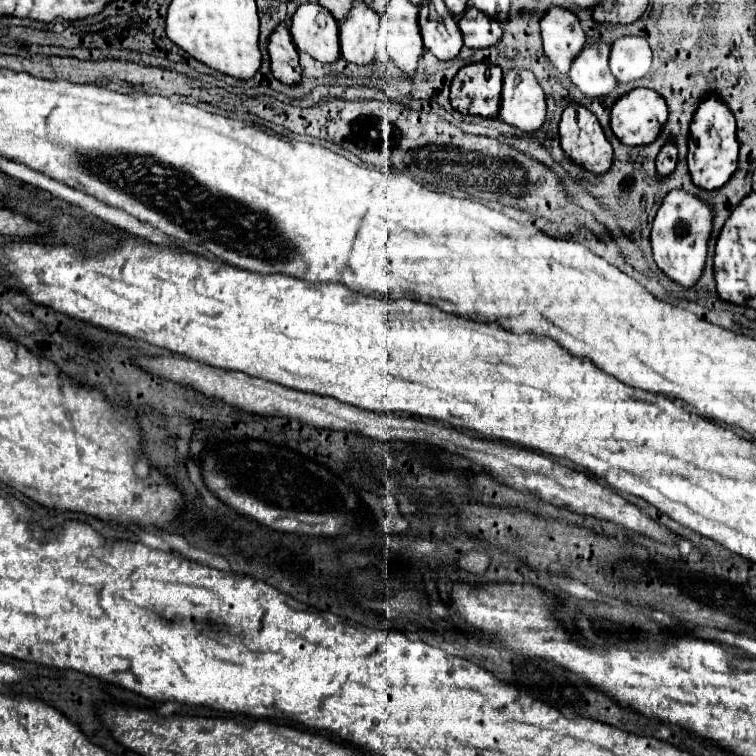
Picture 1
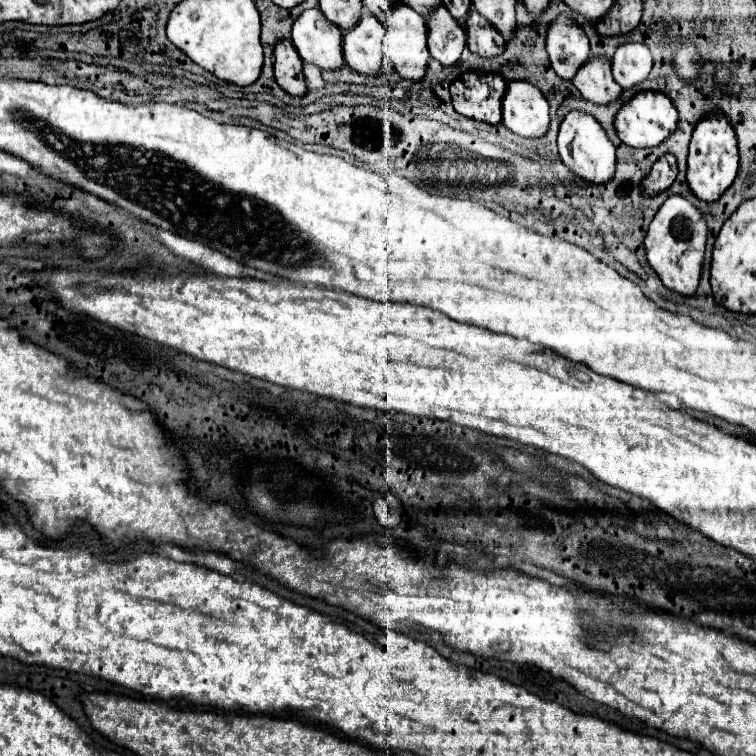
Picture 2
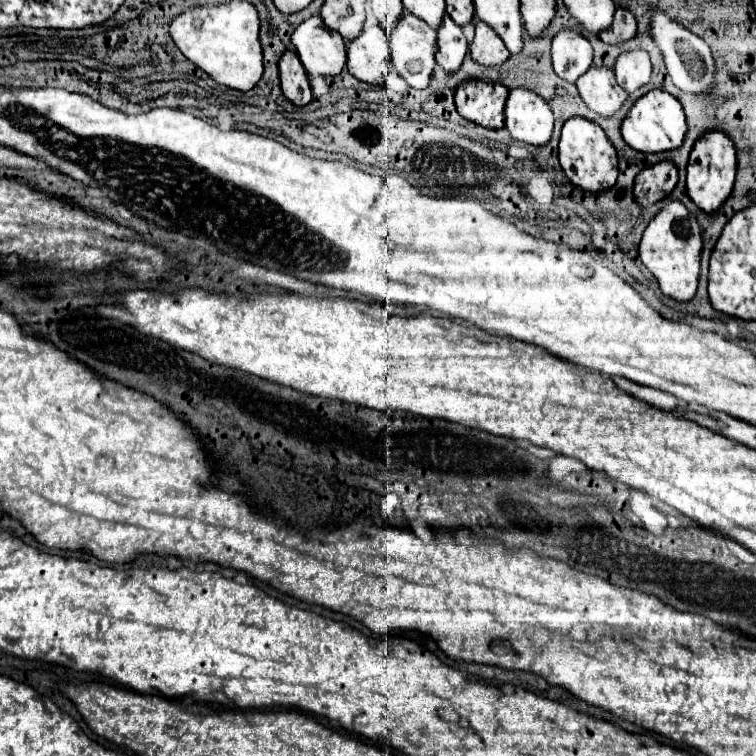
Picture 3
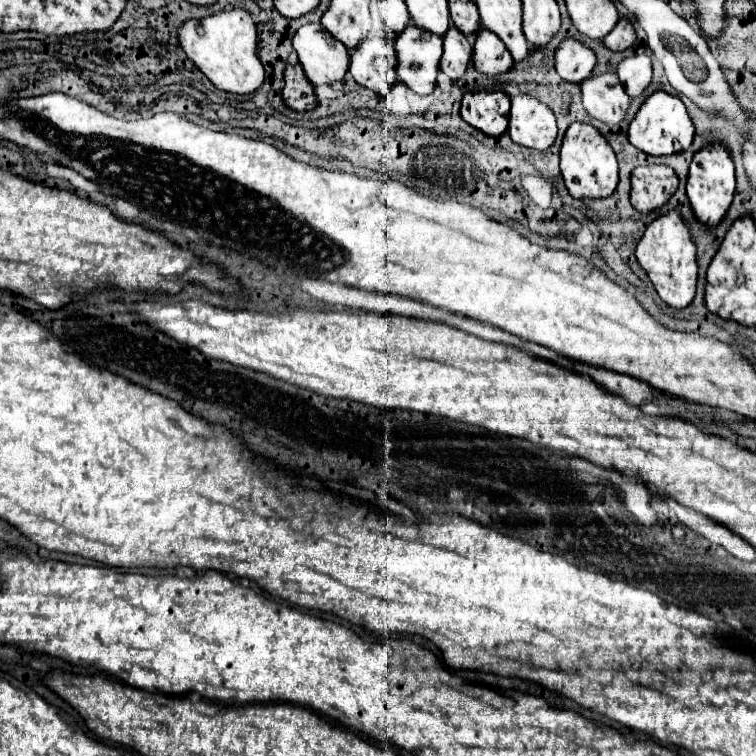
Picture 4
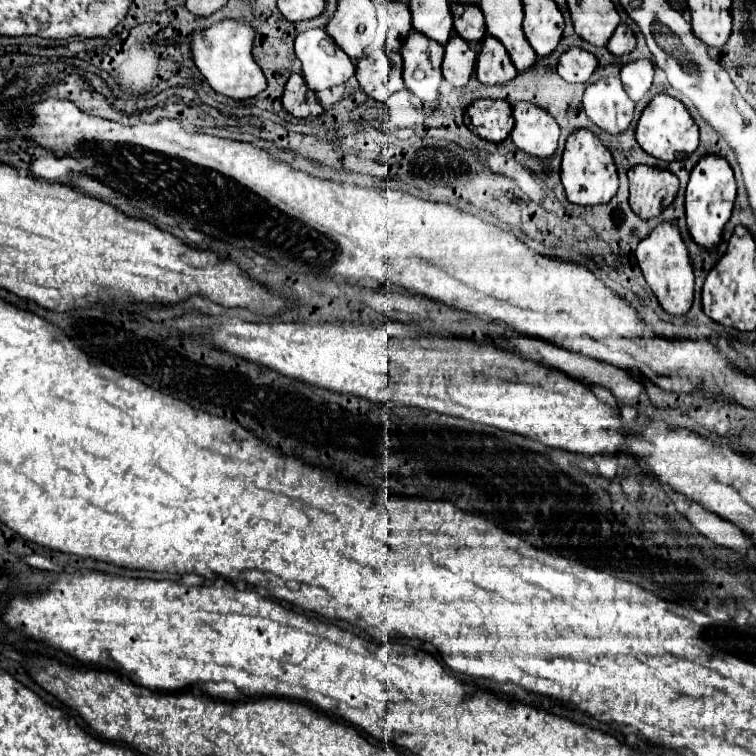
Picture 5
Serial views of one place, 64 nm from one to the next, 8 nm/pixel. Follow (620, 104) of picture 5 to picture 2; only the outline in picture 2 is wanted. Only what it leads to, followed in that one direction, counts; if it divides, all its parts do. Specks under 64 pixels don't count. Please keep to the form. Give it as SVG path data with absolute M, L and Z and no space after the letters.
M590 56L588 64L584 64L584 68L580 68L572 78L572 84L594 104L608 104L622 92L610 72L610 60L606 56Z

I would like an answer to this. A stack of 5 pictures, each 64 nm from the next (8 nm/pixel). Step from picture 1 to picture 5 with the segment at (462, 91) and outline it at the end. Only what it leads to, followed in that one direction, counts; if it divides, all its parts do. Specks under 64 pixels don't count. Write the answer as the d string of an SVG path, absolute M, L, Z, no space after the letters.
M476 100L464 112L464 124L480 138L502 142L512 126L512 106L506 100Z

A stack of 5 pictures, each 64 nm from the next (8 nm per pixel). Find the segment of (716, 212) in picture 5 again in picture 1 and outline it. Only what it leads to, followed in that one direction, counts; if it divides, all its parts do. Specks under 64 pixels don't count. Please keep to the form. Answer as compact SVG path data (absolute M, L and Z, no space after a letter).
M704 96L690 122L688 138L688 170L694 184L706 190L720 188L734 174L738 162L738 140L736 140L736 122L726 104L720 104L716 96Z

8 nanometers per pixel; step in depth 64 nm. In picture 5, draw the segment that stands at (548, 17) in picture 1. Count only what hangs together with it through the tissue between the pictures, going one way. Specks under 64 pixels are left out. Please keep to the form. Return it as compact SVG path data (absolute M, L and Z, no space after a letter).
M572 46L560 56L560 64L556 70L566 82L588 82L596 66L598 66L598 60L592 52Z

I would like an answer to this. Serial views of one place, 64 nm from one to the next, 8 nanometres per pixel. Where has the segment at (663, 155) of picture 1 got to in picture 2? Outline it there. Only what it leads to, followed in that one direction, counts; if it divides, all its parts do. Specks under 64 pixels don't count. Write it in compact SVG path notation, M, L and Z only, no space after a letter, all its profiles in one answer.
M666 152L664 156L660 156L660 158L656 160L656 164L652 166L652 172L650 172L648 178L642 182L644 196L656 196L656 194L660 194L662 190L670 188L670 184L674 182L676 174L678 174L676 158L674 158L674 154Z

